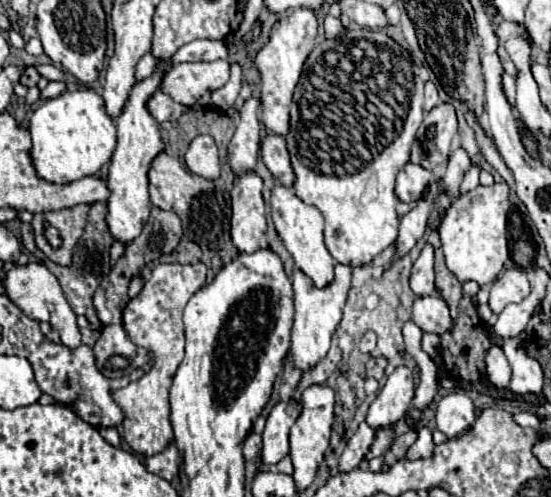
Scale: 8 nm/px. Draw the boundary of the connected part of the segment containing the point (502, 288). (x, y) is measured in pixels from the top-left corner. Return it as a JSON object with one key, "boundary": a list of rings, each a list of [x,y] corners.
{"boundary":[[[509,268],[491,286],[489,306],[491,306],[493,314],[501,314],[507,304],[525,300],[529,296],[529,292],[531,292],[531,288],[529,288],[529,280],[527,280],[525,270]]]}

